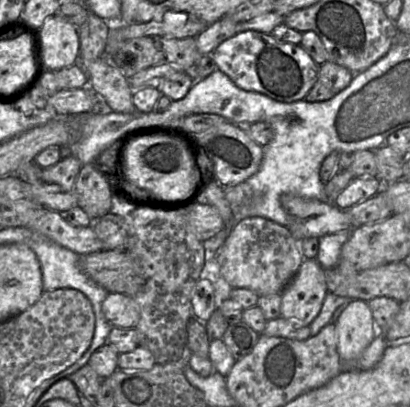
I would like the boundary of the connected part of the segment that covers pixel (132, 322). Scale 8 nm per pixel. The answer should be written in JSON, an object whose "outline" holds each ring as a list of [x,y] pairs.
{"outline":[[[108,293],[102,303],[102,311],[112,327],[135,328],[140,318],[135,300],[121,293]]]}

